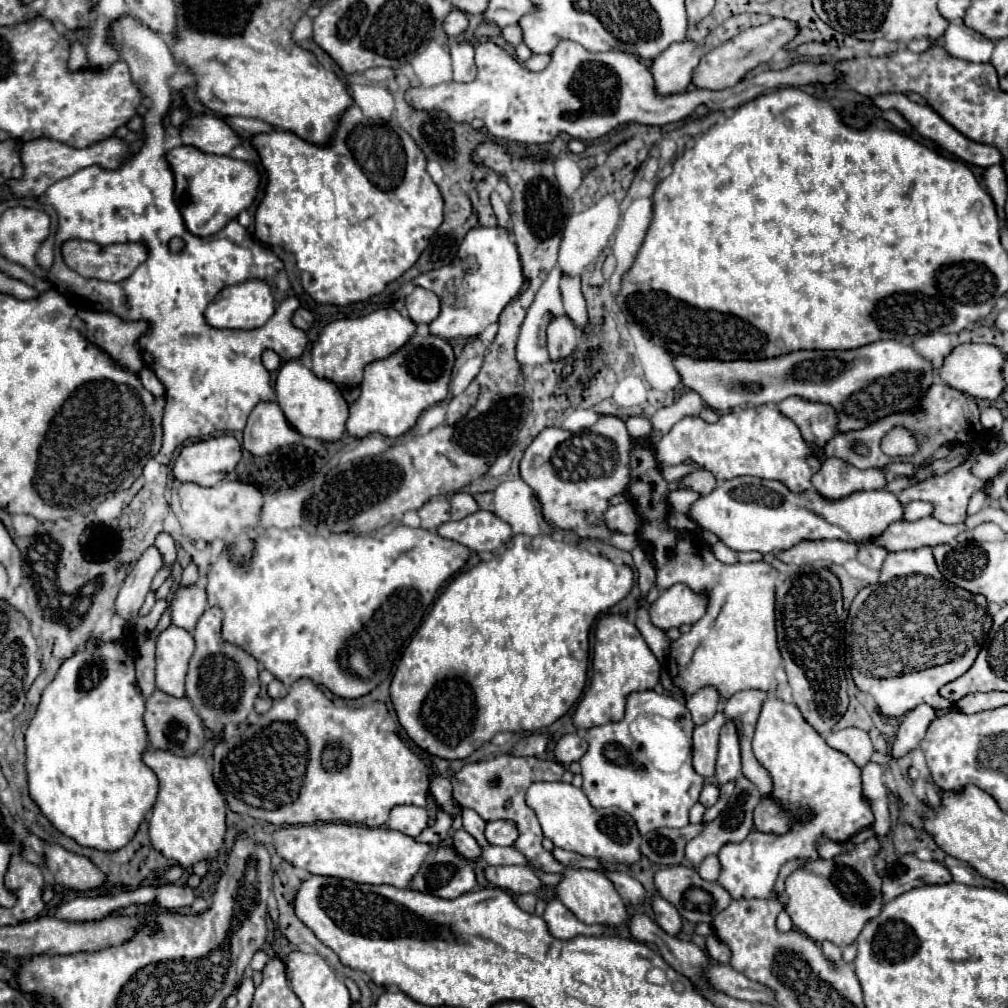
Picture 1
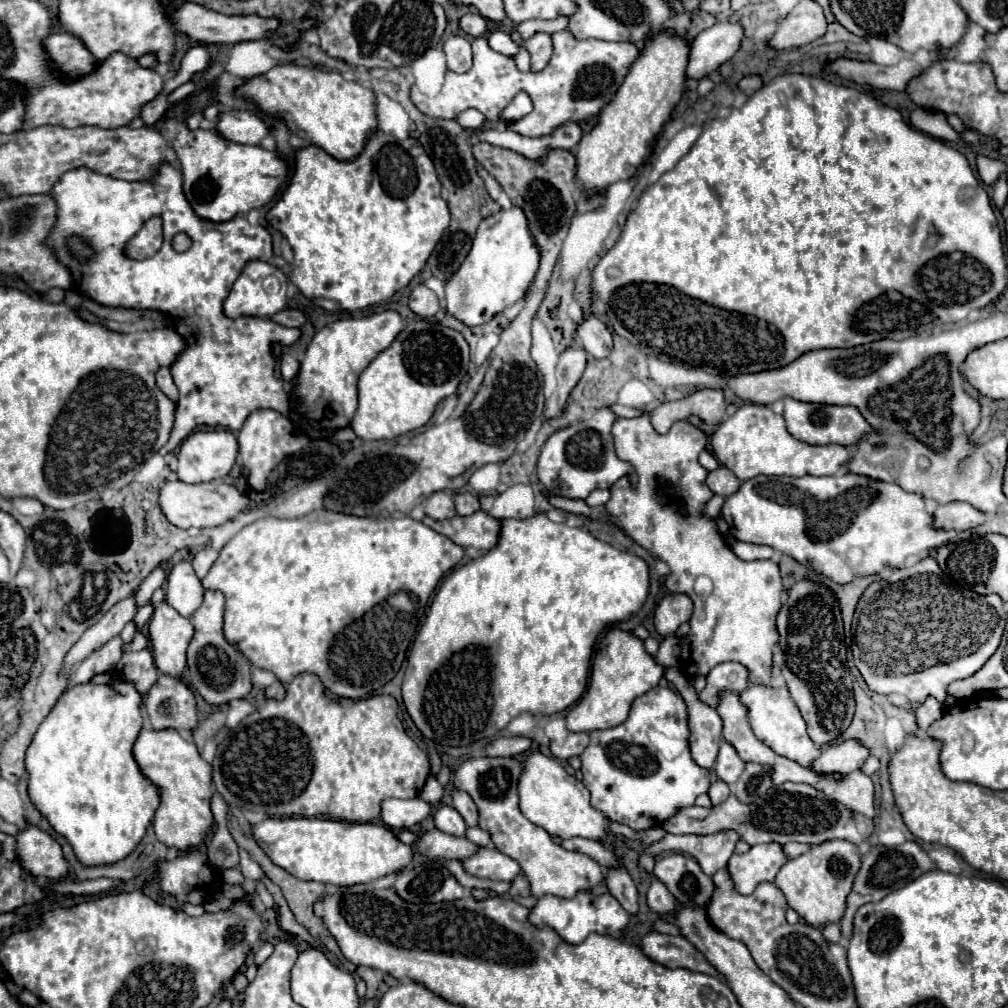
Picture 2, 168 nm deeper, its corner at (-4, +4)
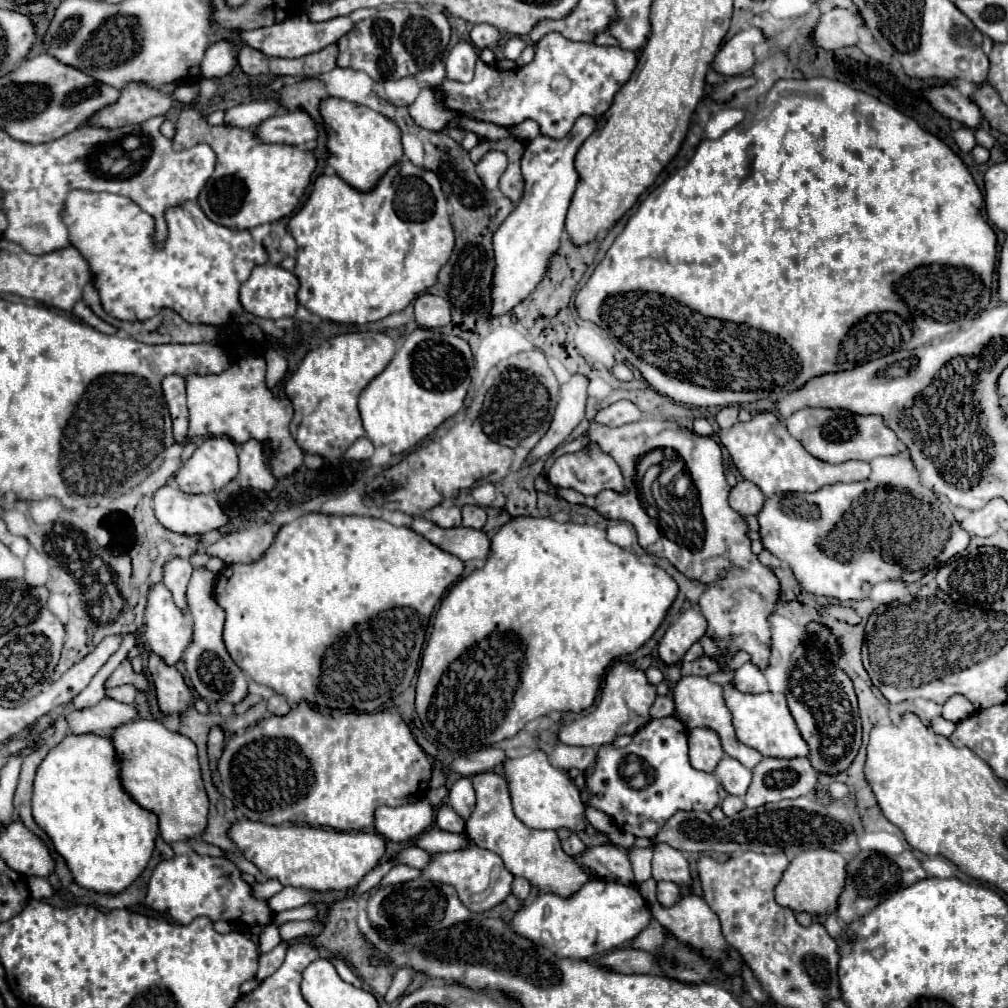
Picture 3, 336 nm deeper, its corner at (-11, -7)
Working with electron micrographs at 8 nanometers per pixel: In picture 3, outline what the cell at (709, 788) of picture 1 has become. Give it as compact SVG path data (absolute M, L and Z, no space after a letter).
M728 795L724 801L722 801L722 811L726 813L726 817L732 817L732 815L736 815L738 811L742 811L744 809L744 801L740 799L740 797L736 797L736 795Z

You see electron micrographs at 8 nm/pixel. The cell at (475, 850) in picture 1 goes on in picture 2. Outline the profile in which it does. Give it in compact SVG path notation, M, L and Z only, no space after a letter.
M441 804L435 814L433 814L433 820L435 820L435 826L447 834L453 834L453 836L465 836L465 820L459 816L459 812L455 812L453 806L447 806L447 804Z

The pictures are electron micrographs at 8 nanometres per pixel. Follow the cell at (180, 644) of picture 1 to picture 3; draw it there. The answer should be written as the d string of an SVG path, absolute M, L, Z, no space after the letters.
M162 583L154 585L152 591L150 591L150 595L148 595L148 605L146 605L146 613L144 613L144 623L146 623L144 637L146 637L146 641L148 641L150 651L154 651L166 665L170 665L170 667L176 665L176 663L182 659L186 647L192 643L192 633L194 633L194 629L192 629L192 621L186 619L186 617L182 615L182 611L178 611L178 607L174 605L174 599L172 599L170 591L168 591Z

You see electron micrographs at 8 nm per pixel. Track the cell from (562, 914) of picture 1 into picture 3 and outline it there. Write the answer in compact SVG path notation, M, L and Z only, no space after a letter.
M592 879L590 883L582 885L582 889L570 899L562 899L550 893L536 897L530 905L516 913L510 925L514 931L518 931L518 935L554 951L556 957L592 959L632 941L648 923L648 903L642 899L634 885L630 887Z

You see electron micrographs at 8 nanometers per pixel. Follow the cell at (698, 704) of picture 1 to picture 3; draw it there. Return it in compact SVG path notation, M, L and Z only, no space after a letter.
M744 663L740 669L734 671L734 679L732 679L734 689L742 691L742 693L764 693L768 691L764 673L754 667L752 663Z

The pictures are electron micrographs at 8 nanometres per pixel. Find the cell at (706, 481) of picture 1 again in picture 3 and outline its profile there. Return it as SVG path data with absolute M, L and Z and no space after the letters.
M740 481L728 495L730 507L740 515L756 515L762 509L764 499L764 493L750 481Z

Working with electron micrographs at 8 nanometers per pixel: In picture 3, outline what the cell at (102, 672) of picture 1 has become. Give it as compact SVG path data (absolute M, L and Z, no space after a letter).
M68 733L54 749L48 751L34 779L34 821L48 833L56 851L66 859L74 881L80 887L100 893L118 893L126 889L148 865L150 855L154 851L154 841L158 837L158 817L152 811L140 807L126 793L120 781L120 767L122 761L118 759L110 735Z

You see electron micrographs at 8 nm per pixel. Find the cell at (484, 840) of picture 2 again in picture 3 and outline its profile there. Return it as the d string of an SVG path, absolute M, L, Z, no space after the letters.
M430 829L426 833L422 833L414 845L432 851L432 853L442 853L442 851L460 851L470 847L470 841L466 835L454 835L454 833L446 833L440 829Z

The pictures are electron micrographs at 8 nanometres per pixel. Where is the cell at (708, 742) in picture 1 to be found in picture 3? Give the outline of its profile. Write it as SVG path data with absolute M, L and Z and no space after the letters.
M694 727L688 731L690 745L690 763L698 771L712 773L720 759L724 757L722 741L718 733L710 727Z

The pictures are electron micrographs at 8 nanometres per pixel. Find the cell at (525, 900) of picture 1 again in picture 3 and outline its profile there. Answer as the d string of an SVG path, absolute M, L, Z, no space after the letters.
M516 877L514 883L512 883L512 895L518 897L520 901L528 899L530 897L530 883L526 879L522 879L522 877Z

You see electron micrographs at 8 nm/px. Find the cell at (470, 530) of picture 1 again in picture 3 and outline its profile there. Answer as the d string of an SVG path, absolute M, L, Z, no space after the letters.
M414 517L412 529L432 541L436 547L456 555L462 561L470 559L488 559L490 557L490 539L480 529L470 527L456 527L456 529L442 529L424 517Z

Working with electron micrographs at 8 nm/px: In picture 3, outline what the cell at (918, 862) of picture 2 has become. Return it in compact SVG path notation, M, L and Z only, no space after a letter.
M860 851L848 863L848 877L846 877L846 887L840 895L838 917L846 925L850 925L852 921L868 915L874 907L878 907L882 901L886 901L896 891L906 889L926 877L928 877L928 873L922 869L922 863L914 857L912 851L904 851L902 855L894 855L894 857L874 853L874 851Z

